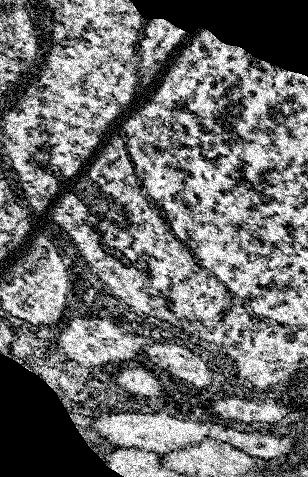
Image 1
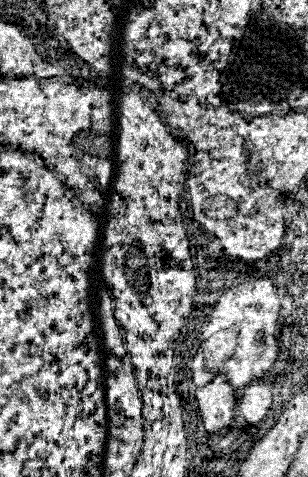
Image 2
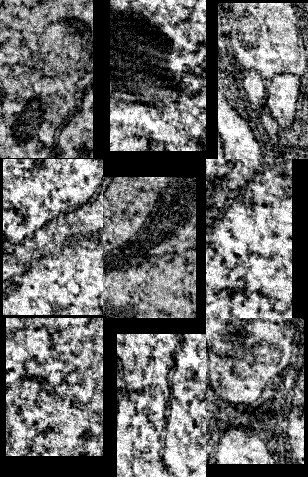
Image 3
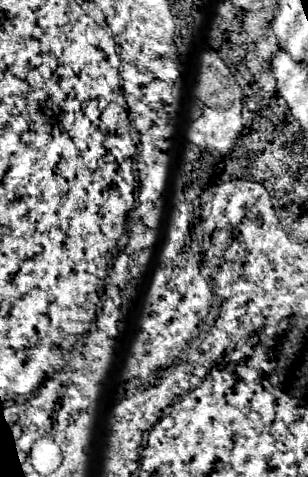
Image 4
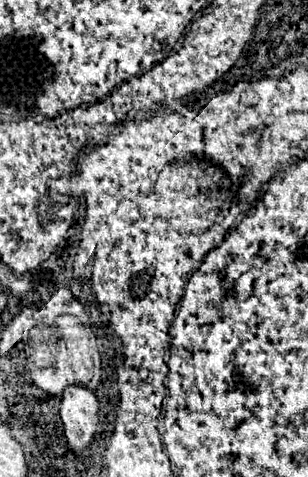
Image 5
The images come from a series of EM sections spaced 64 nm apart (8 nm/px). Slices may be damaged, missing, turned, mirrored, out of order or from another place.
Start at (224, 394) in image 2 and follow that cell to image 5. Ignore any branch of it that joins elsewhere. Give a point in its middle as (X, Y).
(79, 406)

